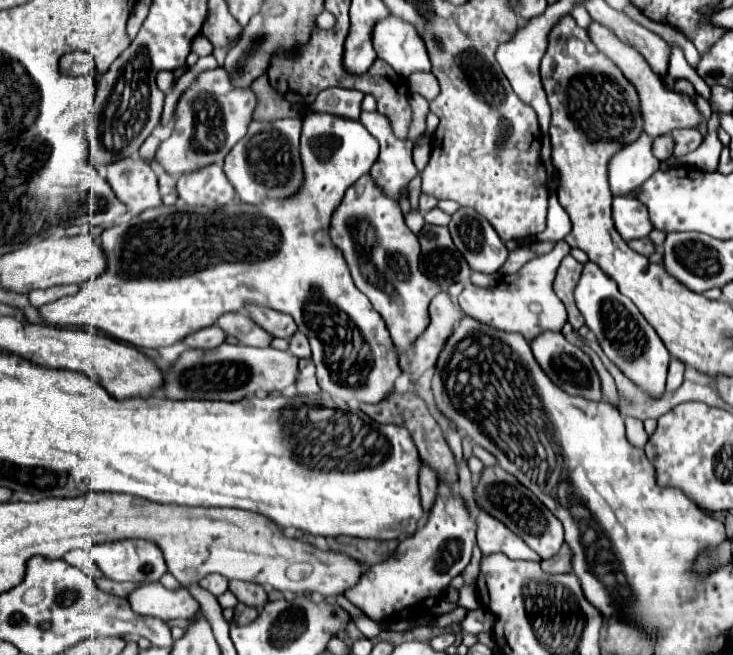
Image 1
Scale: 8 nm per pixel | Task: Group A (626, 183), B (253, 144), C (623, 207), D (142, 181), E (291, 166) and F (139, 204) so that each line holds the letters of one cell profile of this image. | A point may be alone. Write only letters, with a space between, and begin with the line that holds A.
A
B E
C
D F

